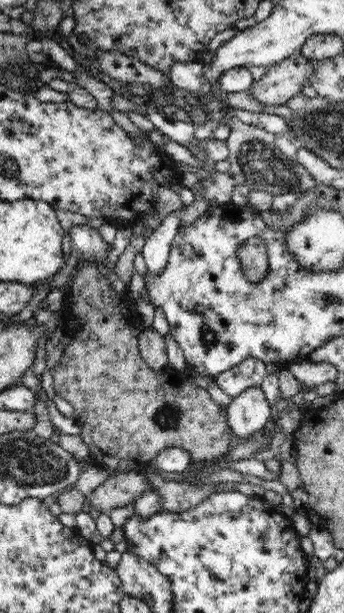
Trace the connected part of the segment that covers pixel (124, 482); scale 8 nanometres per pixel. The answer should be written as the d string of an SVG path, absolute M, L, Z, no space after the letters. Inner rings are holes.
M121 471L111 474L103 483L86 495L86 500L96 510L109 512L111 508L126 507L143 491L153 489L142 471Z

